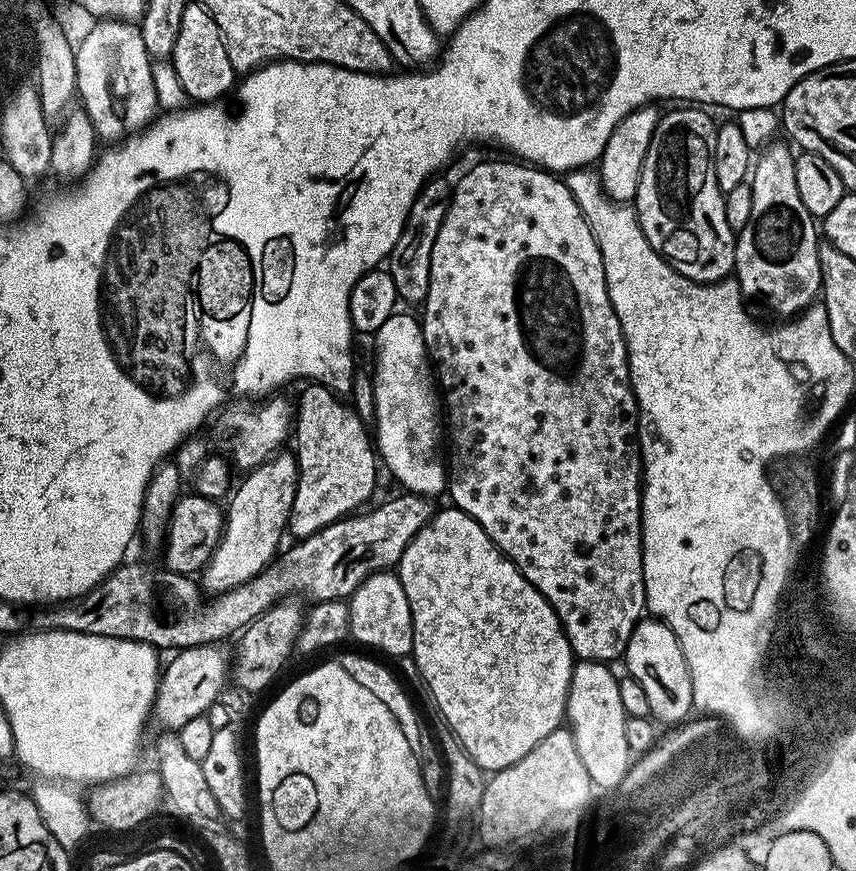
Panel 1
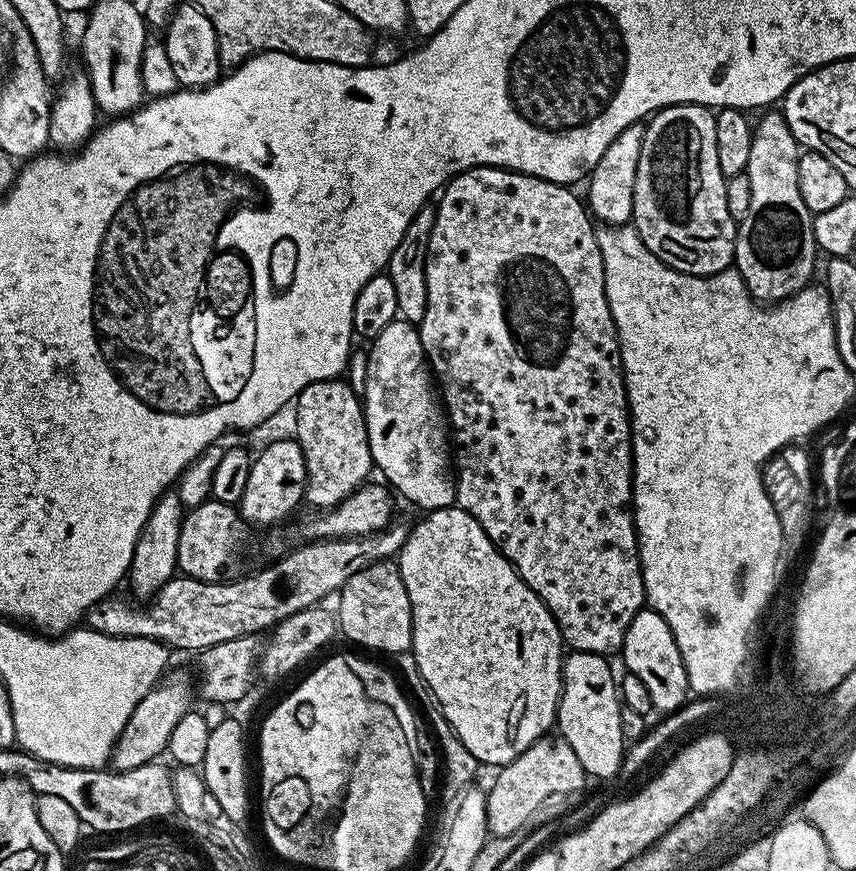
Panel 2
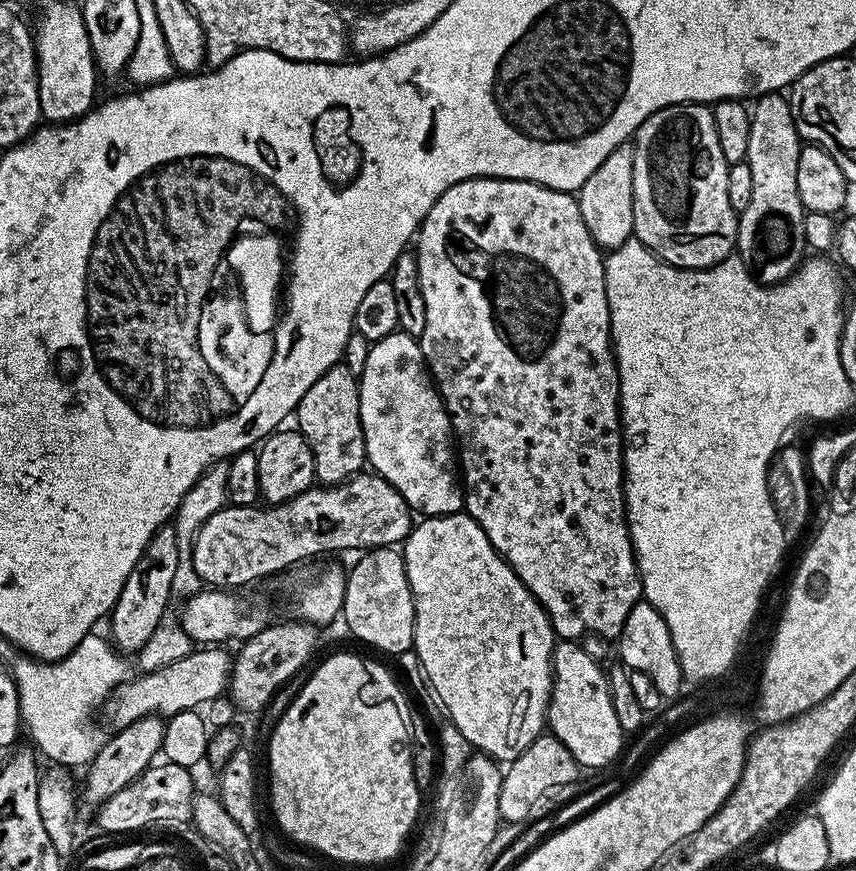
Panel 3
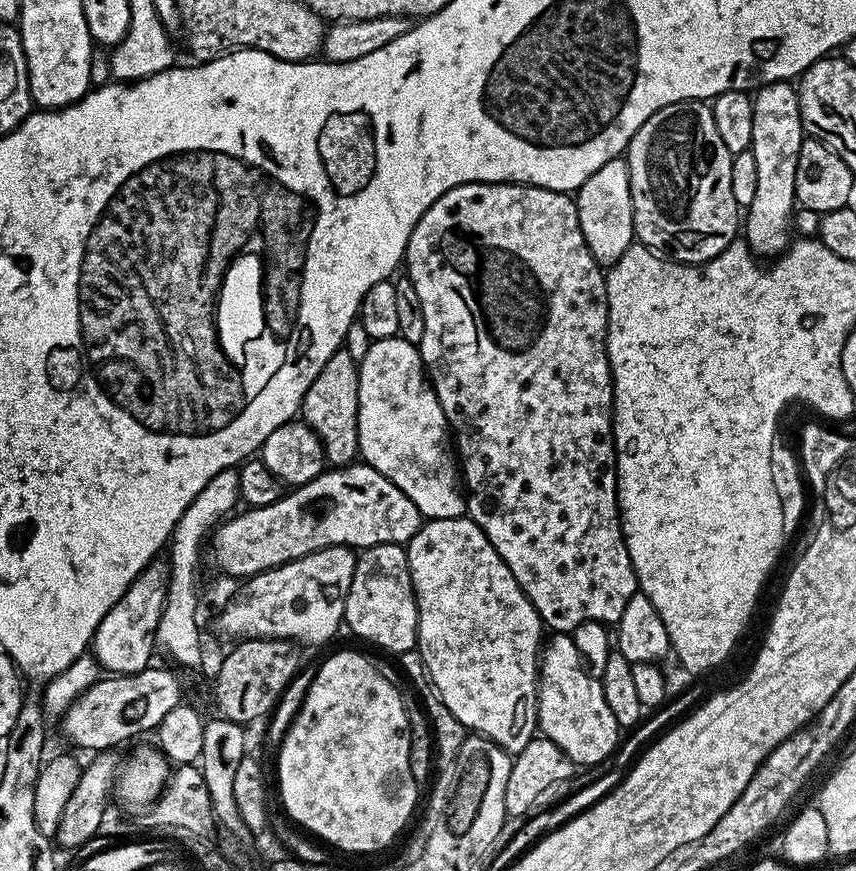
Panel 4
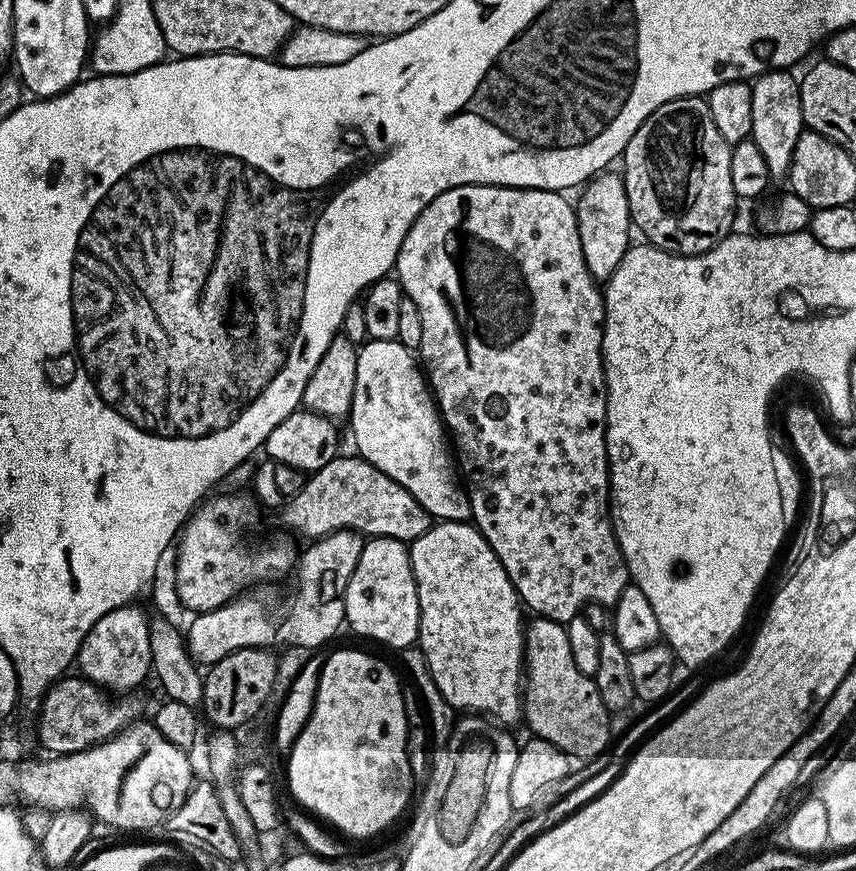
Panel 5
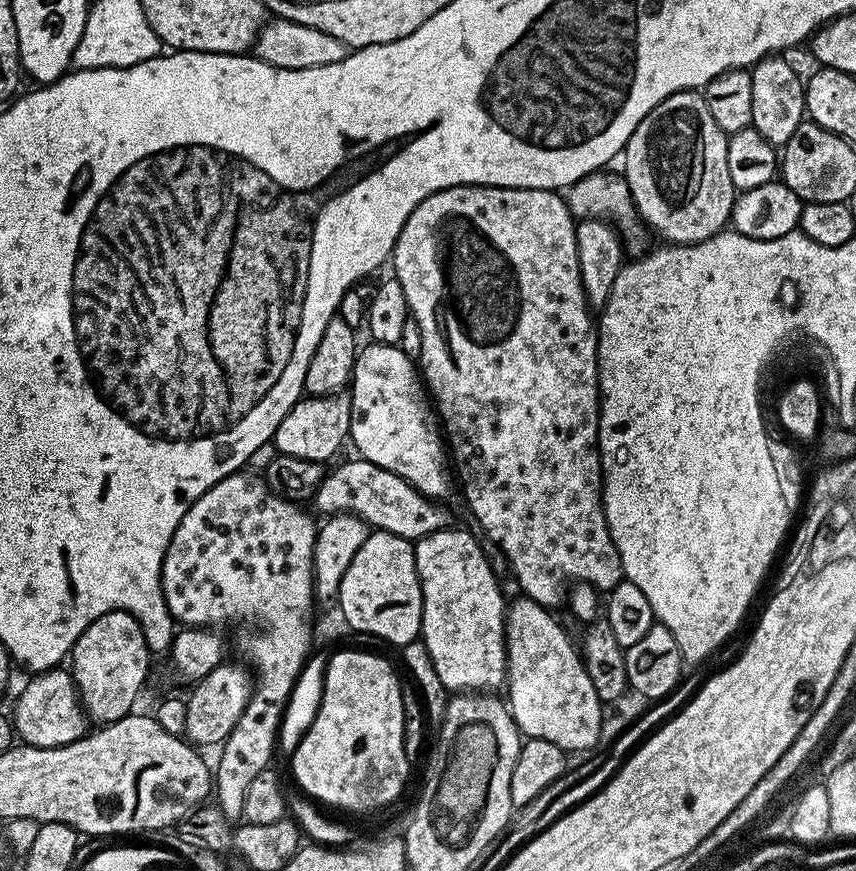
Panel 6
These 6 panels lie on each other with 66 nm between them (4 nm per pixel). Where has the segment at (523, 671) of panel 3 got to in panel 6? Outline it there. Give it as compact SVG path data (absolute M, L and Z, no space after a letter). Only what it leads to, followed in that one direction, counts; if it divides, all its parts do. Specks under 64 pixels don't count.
M449 526L415 541L414 547L422 590L420 636L430 654L430 662L434 662L434 670L438 670L438 678L442 678L442 686L452 694L492 694L503 689L508 679L508 651L504 645L506 599L483 546L470 533Z

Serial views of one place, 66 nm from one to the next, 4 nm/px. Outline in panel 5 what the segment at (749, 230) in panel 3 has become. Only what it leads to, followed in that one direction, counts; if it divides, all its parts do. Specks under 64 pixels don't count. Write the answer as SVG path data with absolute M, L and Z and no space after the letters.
M788 70L764 72L751 81L752 97L750 98L750 118L752 119L751 140L762 150L766 158L769 177L787 177L788 167L792 165L794 146L798 146L800 133L805 131L800 97L799 79Z

